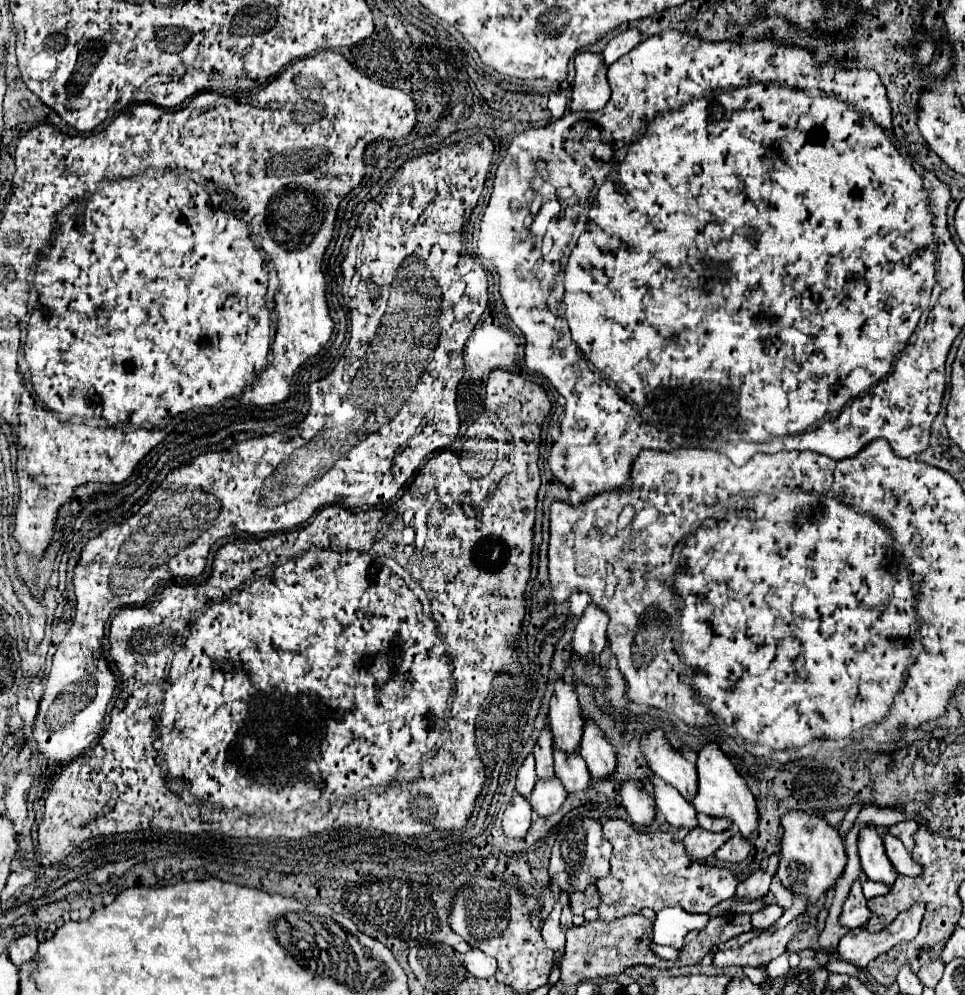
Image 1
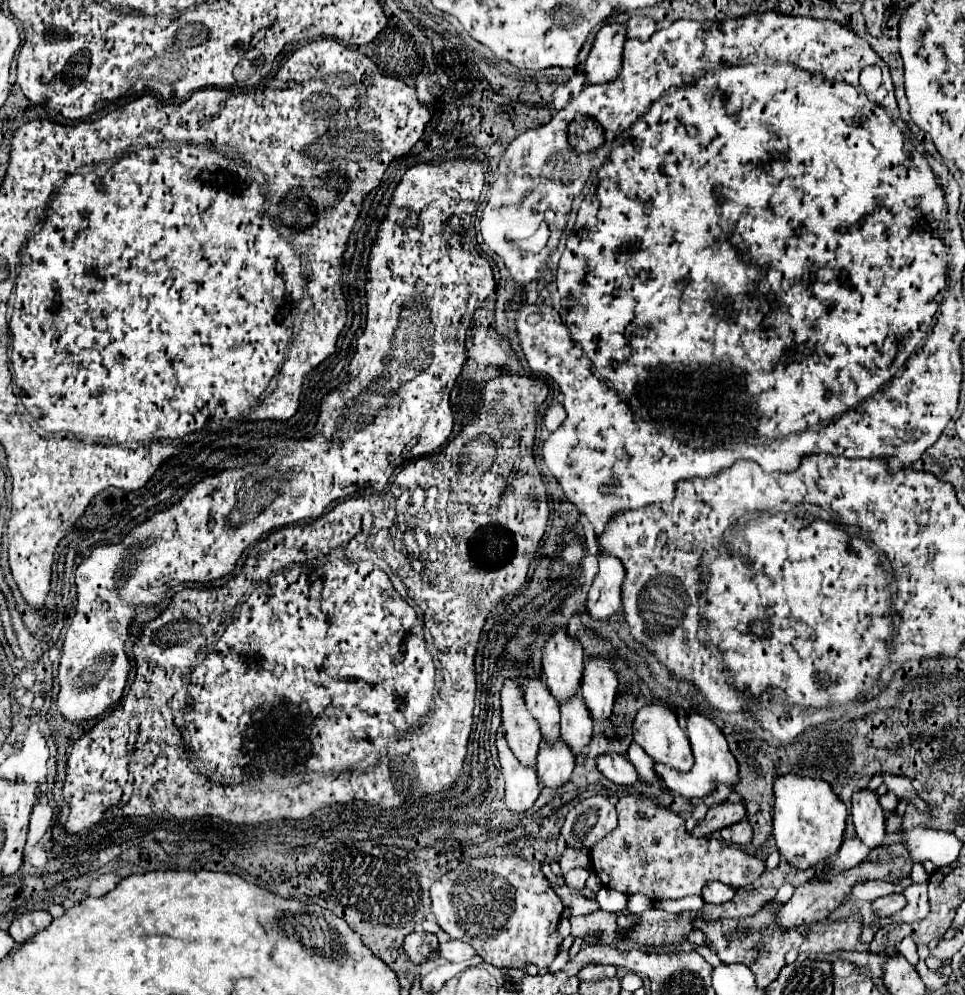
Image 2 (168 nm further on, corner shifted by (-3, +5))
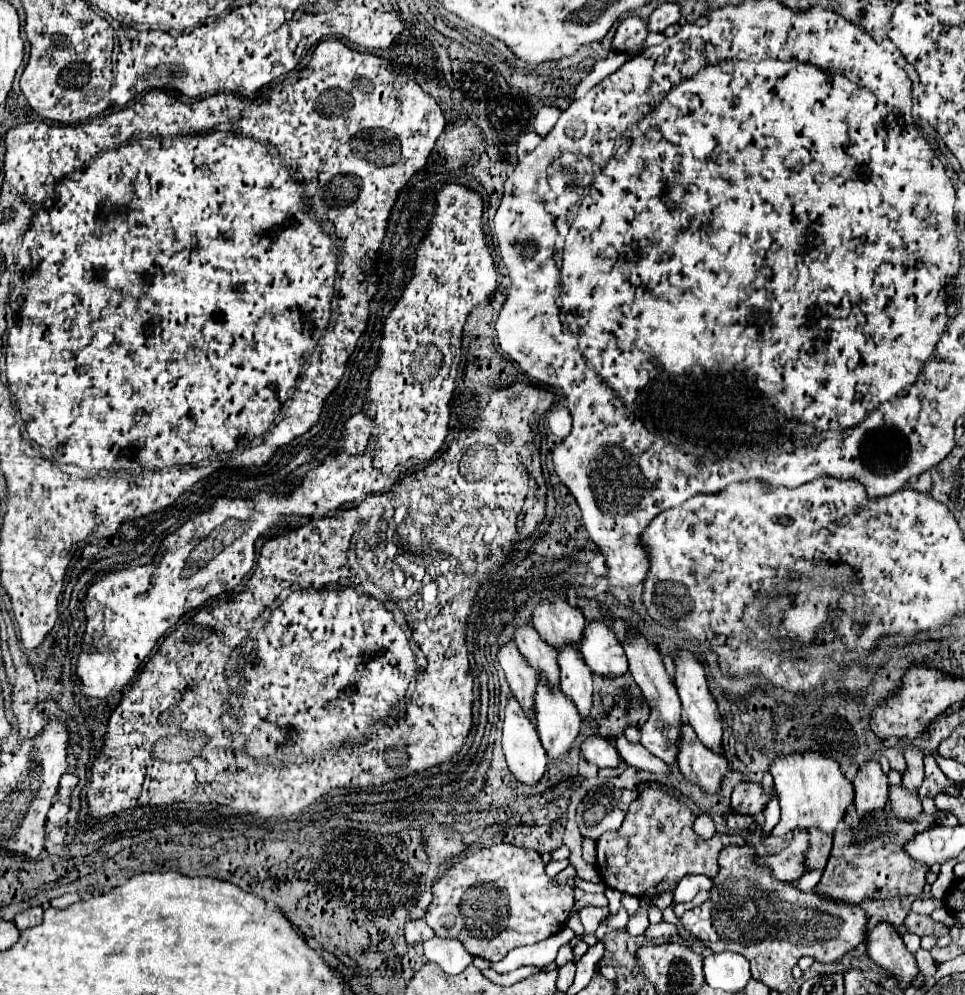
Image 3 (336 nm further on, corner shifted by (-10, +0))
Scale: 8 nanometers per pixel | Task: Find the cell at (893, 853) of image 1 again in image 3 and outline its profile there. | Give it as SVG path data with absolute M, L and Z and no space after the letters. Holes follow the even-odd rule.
M904 786L890 788L890 806L892 806L894 814L904 822L914 822L914 818L918 814L922 814L922 806L916 796L916 790L910 792Z

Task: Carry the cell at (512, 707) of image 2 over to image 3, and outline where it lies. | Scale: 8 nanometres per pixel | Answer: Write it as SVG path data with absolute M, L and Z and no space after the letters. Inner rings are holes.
M510 642L498 650L498 662L506 674L506 680L510 684L514 698L522 706L526 718L530 718L530 722L536 724L534 696L536 696L538 678L536 678L534 670L530 670L530 666L526 666L526 660L520 656L514 642Z

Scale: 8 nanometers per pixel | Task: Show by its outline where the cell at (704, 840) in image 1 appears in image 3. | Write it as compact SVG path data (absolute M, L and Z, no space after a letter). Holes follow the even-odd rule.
M744 782L738 784L732 792L732 802L730 802L730 810L734 814L748 814L754 816L758 812L762 812L768 804L768 796L762 790L762 784L754 784L754 782Z

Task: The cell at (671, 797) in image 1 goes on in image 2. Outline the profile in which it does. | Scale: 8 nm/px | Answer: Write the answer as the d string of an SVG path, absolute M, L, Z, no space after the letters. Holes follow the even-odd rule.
M631 741L629 749L627 749L627 757L629 757L629 761L635 765L635 769L637 769L639 777L641 777L643 781L661 785L661 781L657 779L657 775L655 775L655 771L653 771L653 761L651 761L651 757L649 757L639 745L635 745L635 741Z

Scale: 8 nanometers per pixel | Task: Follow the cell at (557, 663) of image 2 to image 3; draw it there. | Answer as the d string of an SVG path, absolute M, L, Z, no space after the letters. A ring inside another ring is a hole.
M554 598L552 602L538 604L532 622L540 638L554 650L562 650L564 646L580 648L586 622L580 608L572 608L566 600Z

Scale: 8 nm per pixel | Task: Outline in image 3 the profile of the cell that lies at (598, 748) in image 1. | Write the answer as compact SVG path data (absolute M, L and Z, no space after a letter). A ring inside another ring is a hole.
M592 622L584 630L580 652L594 676L612 678L628 672L628 660L622 644L616 640L610 626L602 622Z

